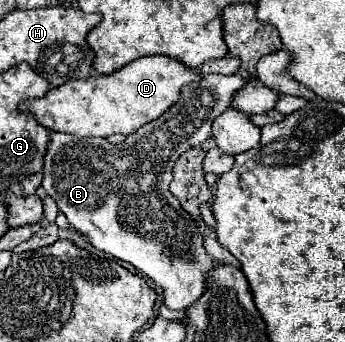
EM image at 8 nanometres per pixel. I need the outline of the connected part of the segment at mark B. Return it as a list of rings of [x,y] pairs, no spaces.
[[[204,75],[202,81],[184,87],[178,103],[174,103],[164,115],[146,123],[118,145],[98,137],[80,139],[64,133],[50,135],[42,181],[46,193],[58,203],[58,209],[68,217],[70,225],[84,233],[96,249],[134,265],[156,285],[160,285],[164,289],[164,303],[168,309],[188,309],[192,303],[196,303],[206,291],[208,275],[214,269],[214,261],[202,245],[204,235],[200,233],[196,221],[180,207],[178,199],[168,189],[172,181],[172,167],[184,151],[210,137],[212,121],[224,109],[228,109],[228,99],[244,83],[246,81],[240,75]]]

